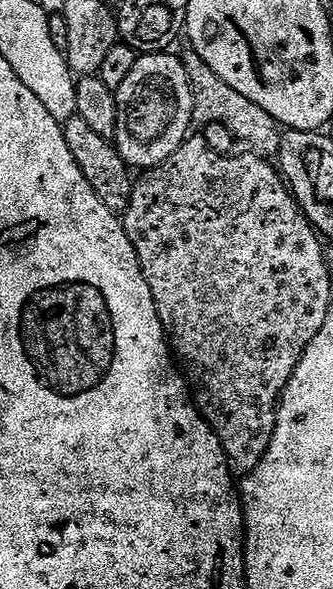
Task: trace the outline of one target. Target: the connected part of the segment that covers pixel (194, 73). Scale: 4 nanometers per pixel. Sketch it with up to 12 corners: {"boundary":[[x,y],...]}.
{"boundary":[[198,53],[180,54],[193,120],[276,154],[282,126],[227,87]]}

